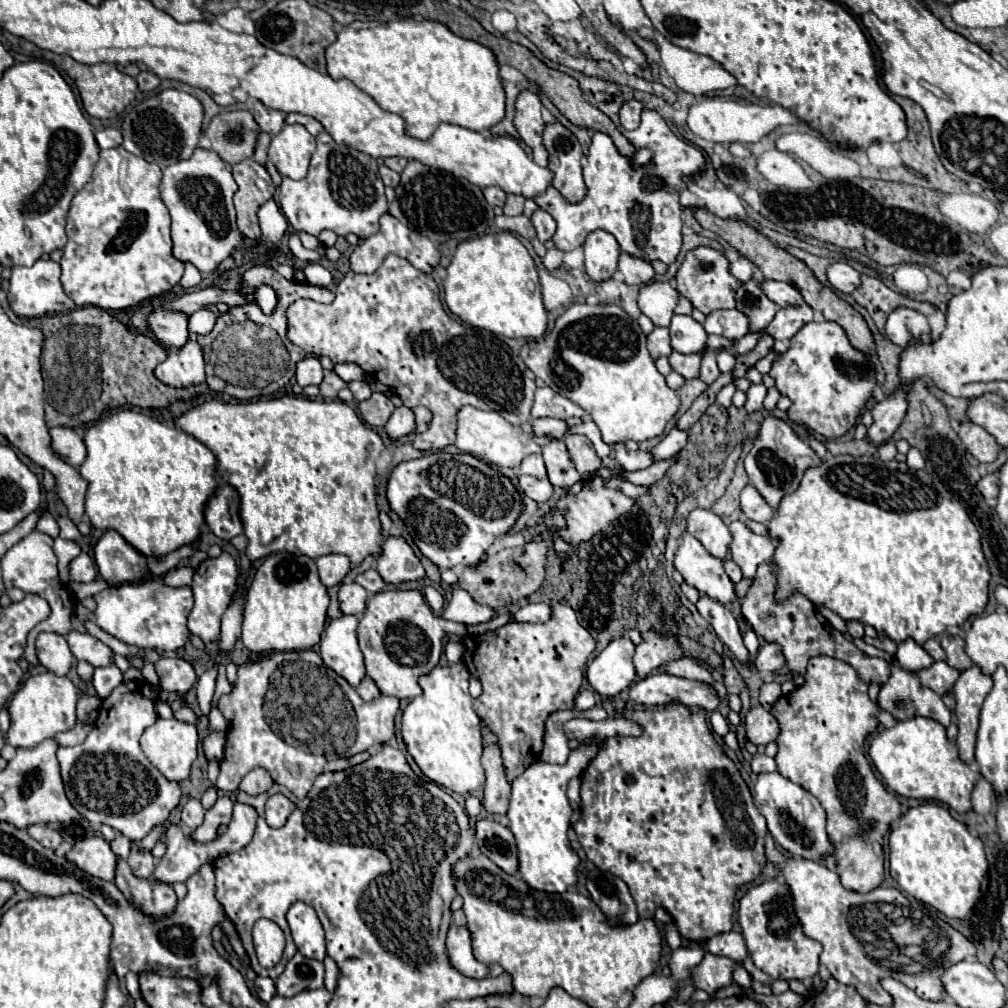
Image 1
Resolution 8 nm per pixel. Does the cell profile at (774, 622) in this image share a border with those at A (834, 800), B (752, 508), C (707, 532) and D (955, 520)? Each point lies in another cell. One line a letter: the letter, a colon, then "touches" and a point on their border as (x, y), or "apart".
A: touches (838, 659)
B: apart
C: apart
D: touches (791, 591)

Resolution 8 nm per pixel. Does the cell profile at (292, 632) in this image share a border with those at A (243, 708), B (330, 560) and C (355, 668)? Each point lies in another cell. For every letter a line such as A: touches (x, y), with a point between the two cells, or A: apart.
A: touches (285, 651)
B: touches (318, 575)
C: touches (321, 633)

